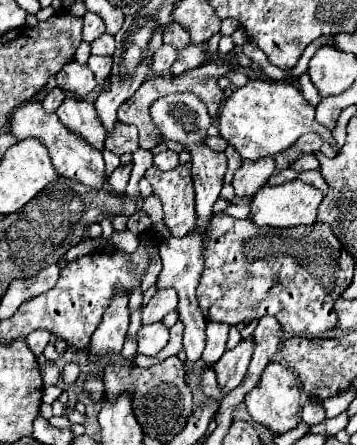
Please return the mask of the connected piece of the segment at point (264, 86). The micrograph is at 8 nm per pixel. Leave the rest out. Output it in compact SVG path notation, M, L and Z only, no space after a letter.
M252 78L244 88L238 88L220 108L218 116L218 128L220 136L236 148L236 152L250 162L256 162L260 158L274 156L294 144L302 134L316 132L320 138L332 148L336 148L336 140L332 138L332 132L316 122L314 118L314 106L306 104L302 92L284 82L268 82L262 78Z

